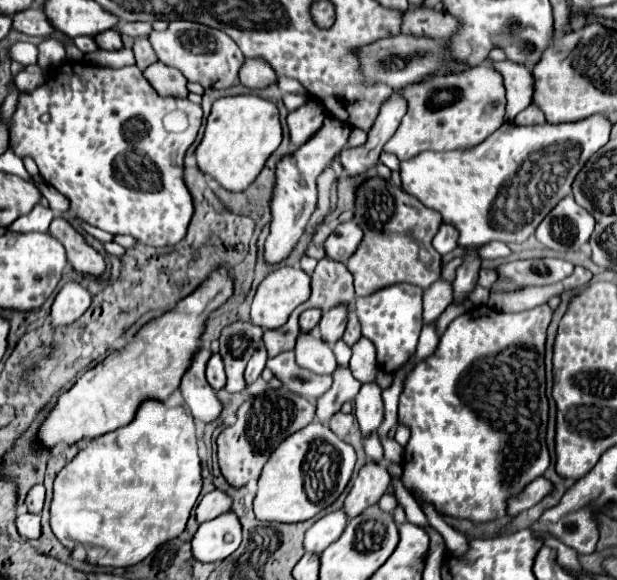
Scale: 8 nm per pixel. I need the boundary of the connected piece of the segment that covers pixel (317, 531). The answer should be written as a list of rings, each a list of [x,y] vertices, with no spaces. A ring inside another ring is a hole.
[[[336,510],[336,512],[330,512],[330,514],[322,516],[306,532],[304,548],[308,552],[322,554],[326,546],[330,546],[334,540],[338,540],[338,536],[342,534],[342,528],[346,528],[346,522],[348,522],[348,518],[346,518],[344,510]]]

